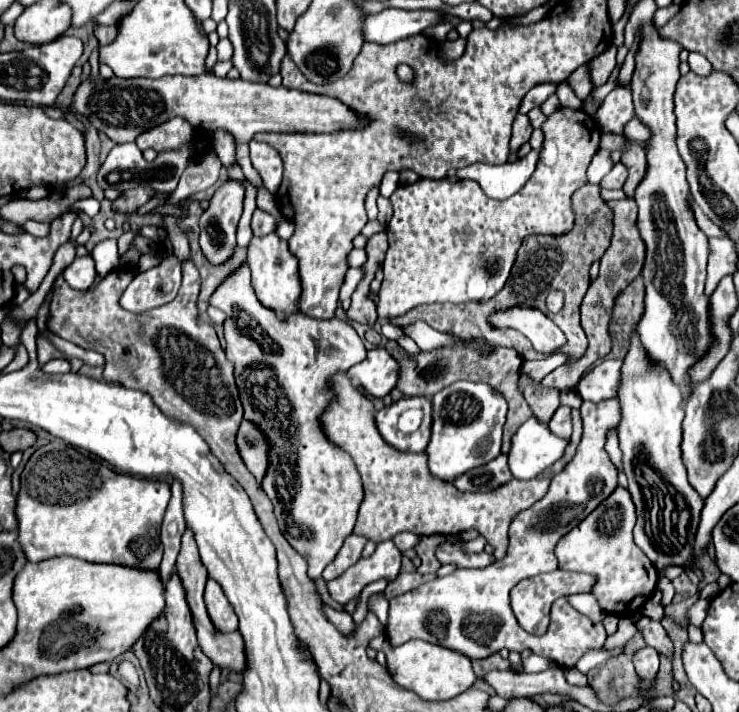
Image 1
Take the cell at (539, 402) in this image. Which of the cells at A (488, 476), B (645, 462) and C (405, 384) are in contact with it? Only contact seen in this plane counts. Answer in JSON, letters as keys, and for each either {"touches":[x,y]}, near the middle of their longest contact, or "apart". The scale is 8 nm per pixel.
{"A":"apart","B":"apart","C":{"touches":[524,396]}}

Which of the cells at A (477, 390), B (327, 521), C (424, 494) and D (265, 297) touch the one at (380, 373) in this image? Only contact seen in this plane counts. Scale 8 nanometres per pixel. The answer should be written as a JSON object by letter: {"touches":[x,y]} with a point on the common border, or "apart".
{"A":"apart","B":{"touches":[358,362]},"C":{"touches":[363,390]},"D":"apart"}

